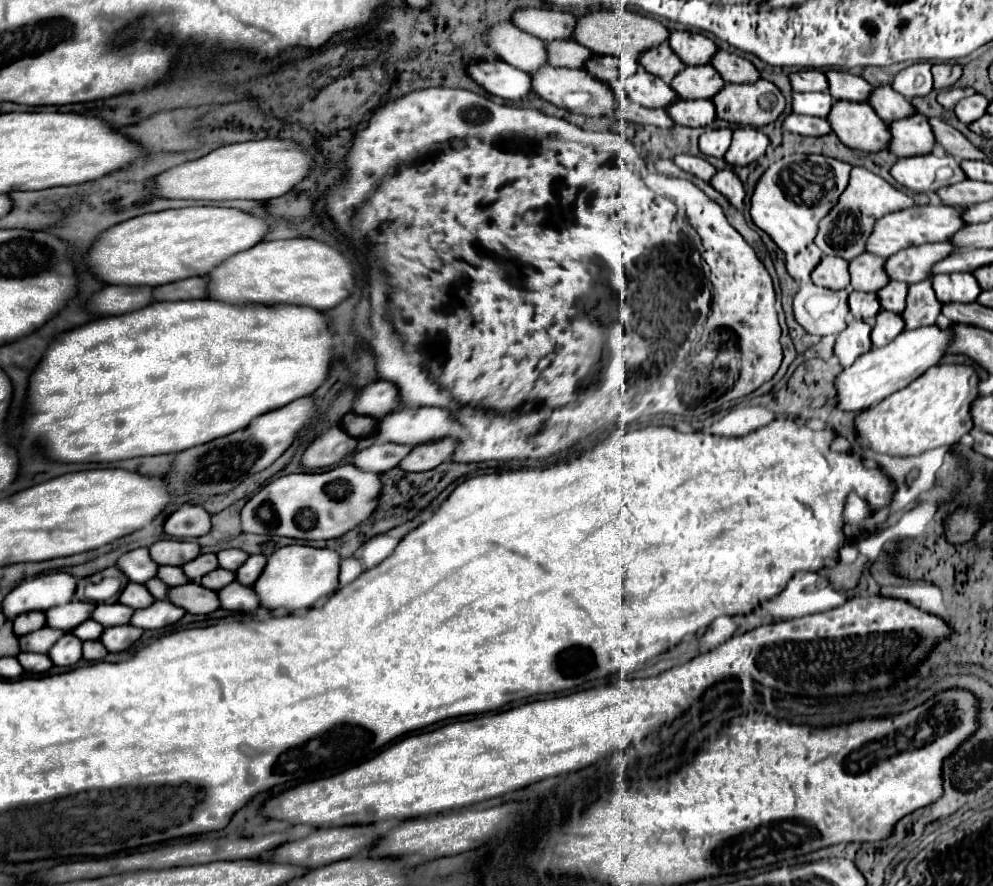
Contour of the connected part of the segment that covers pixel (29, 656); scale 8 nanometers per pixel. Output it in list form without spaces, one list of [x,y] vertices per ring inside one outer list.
[[[21,652],[21,654],[17,656],[17,660],[19,660],[19,664],[21,664],[27,672],[35,672],[35,674],[43,674],[43,672],[47,672],[47,670],[53,666],[47,654]]]

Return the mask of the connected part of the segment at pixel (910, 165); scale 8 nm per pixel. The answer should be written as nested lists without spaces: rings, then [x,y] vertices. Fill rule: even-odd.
[[[927,154],[899,158],[891,166],[891,176],[897,184],[913,192],[935,192],[937,188],[951,186],[965,180],[959,162],[949,154]]]

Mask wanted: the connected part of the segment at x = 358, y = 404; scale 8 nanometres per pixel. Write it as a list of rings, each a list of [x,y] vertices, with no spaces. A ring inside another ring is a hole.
[[[373,380],[365,388],[361,388],[359,396],[353,400],[353,412],[371,416],[375,420],[383,418],[385,414],[393,412],[395,408],[401,408],[399,402],[399,390],[395,384],[387,380]]]

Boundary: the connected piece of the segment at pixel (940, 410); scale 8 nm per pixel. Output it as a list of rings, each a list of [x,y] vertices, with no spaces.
[[[943,364],[929,368],[903,390],[891,394],[877,406],[871,406],[855,416],[857,438],[867,440],[877,454],[917,456],[931,448],[957,444],[971,428],[971,402],[977,394],[977,370],[973,366]]]

